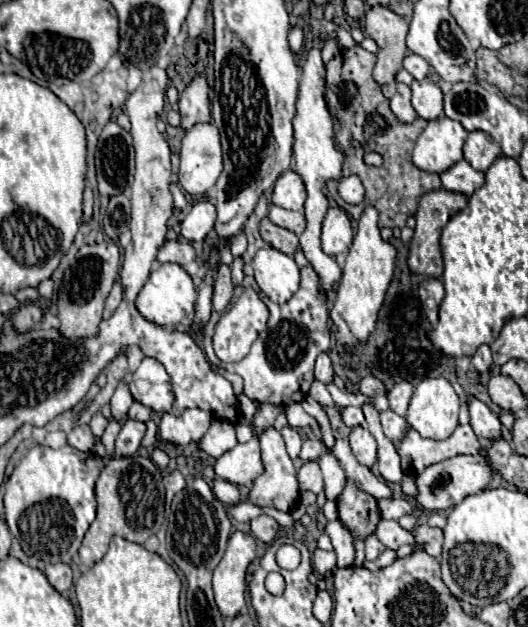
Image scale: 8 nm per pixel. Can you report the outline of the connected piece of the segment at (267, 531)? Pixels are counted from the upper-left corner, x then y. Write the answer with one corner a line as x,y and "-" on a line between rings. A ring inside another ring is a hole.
260,515
260,517
256,517
256,519
250,521
252,535
256,539
260,539
262,543
266,543
266,545
270,545
276,539
278,529
280,529
280,525
272,517
268,517
268,515

